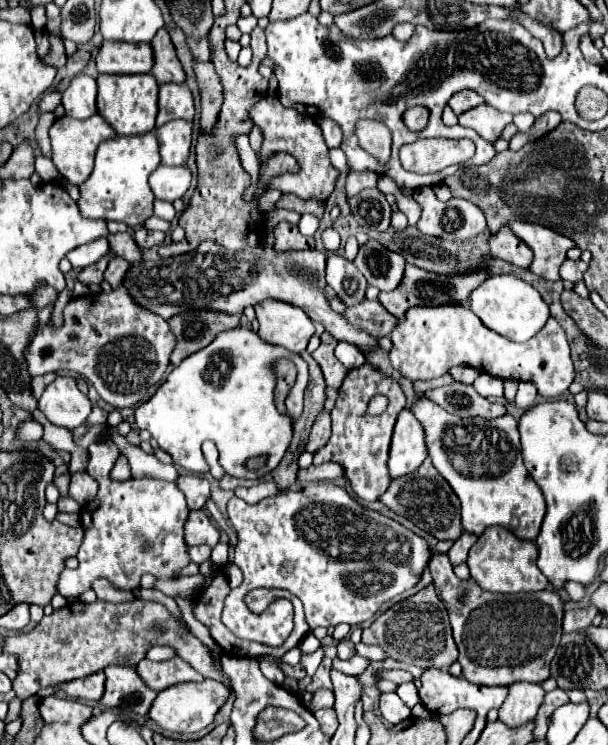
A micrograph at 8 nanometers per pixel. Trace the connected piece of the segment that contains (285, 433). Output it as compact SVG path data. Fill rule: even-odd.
M232 328L214 338L210 346L188 356L176 366L158 392L136 408L136 424L142 430L150 430L162 450L166 450L174 464L204 474L210 470L202 456L202 442L212 440L220 452L218 464L226 474L234 478L262 478L274 470L282 460L290 438L290 420L302 414L302 398L308 384L308 364L300 354L286 348L268 344L250 328ZM278 358L290 358L296 364L296 382L288 392L288 414L278 414L272 398L274 380L268 380L268 366ZM256 456L266 456L266 464L258 470L250 470L246 462Z

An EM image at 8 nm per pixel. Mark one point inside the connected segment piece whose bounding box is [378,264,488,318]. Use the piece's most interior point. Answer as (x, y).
(419, 288)

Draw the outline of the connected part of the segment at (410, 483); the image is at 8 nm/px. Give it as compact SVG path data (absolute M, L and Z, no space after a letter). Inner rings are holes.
M428 458L416 472L392 480L388 492L380 500L396 514L412 520L418 528L432 534L436 540L458 540L464 532L460 522L460 500L450 490L450 484L436 472L432 460Z

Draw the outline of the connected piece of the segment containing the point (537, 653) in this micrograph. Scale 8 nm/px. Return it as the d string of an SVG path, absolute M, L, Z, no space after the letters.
M434 554L428 570L434 578L436 592L450 614L450 624L454 630L454 640L460 650L458 662L462 664L462 676L470 680L472 684L482 686L510 686L514 682L526 680L526 682L544 682L550 676L550 662L556 656L560 638L562 638L562 612L564 602L560 596L552 590L542 592L530 592L530 594L492 594L484 592L476 580L460 580L446 554Z

